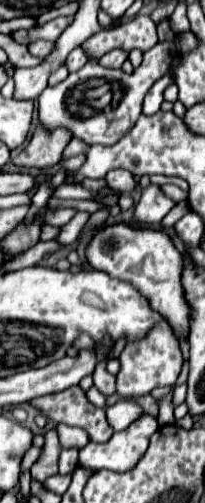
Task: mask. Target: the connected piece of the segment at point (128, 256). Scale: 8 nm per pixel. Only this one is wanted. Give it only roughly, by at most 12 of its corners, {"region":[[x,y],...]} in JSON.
{"region":[[127,221],[93,233],[93,269],[137,285],[177,337],[189,333],[183,255]]}

